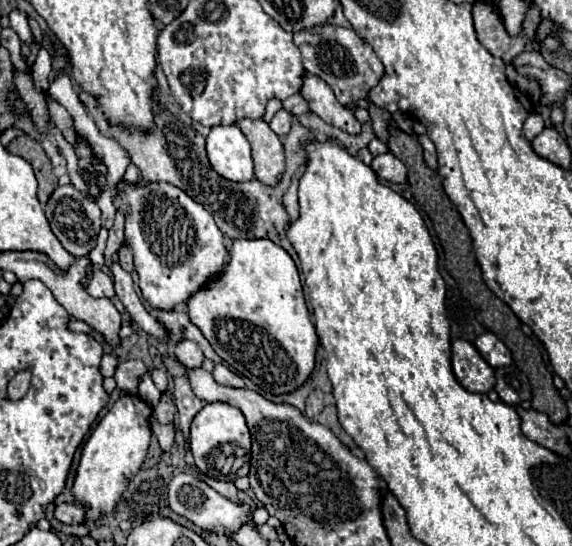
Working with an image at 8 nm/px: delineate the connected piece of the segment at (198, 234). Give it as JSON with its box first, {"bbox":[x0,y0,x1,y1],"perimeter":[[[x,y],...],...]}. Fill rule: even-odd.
{"bbox":[114,182,230,312],"perimeter":[[[120,182],[114,204],[126,214],[126,244],[134,254],[134,268],[140,276],[138,286],[142,290],[142,296],[152,308],[170,312],[178,304],[186,304],[190,296],[210,286],[214,276],[222,274],[222,270],[226,268],[230,254],[226,250],[222,232],[216,228],[212,214],[206,212],[204,206],[196,204],[188,194],[180,192],[180,188],[160,182],[144,186],[126,186],[124,182]]]}

